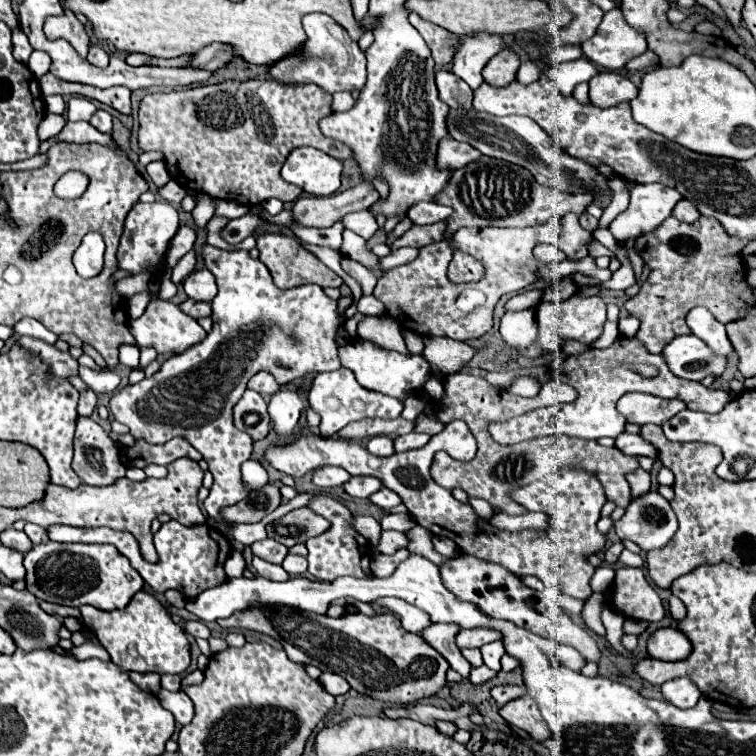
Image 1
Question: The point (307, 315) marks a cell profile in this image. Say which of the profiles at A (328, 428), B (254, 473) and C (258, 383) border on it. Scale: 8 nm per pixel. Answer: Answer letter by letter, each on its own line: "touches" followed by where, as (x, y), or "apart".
A: touches (326, 371)
B: touches (243, 474)
C: touches (267, 372)

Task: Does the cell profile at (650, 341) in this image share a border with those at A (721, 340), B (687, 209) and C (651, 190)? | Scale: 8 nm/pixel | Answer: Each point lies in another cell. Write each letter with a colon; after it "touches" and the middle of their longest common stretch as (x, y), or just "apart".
A: touches (708, 311)
B: touches (685, 222)
C: touches (653, 229)

